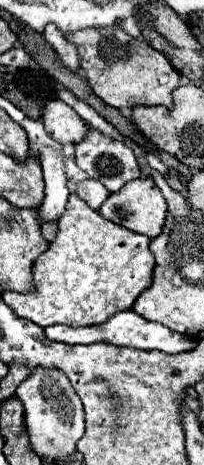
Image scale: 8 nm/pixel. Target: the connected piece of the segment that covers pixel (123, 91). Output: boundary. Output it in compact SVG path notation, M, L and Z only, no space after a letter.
M83 29L67 35L79 49L81 69L97 97L115 109L139 105L173 105L173 91L179 87L181 75L171 67L169 59L155 51L145 39L135 39L121 29Z

